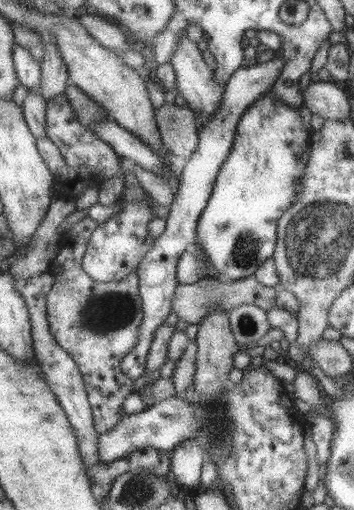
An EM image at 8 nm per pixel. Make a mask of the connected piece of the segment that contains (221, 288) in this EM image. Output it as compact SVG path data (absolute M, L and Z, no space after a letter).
M253 275L238 279L238 281L227 281L222 278L204 277L191 284L178 284L172 294L171 311L175 313L178 319L186 321L188 324L200 323L202 317L208 312L212 312L214 306L222 306L226 311L238 305L248 304L256 305L264 311L276 306L276 297L274 297L276 288L266 287L262 283L258 283Z

